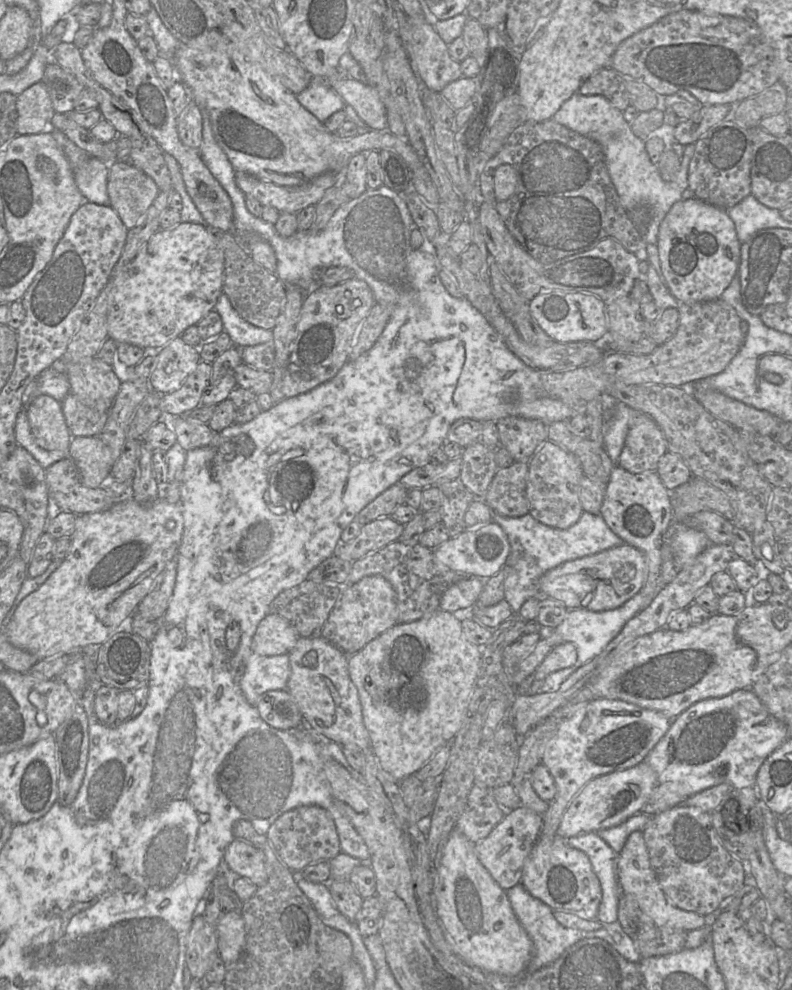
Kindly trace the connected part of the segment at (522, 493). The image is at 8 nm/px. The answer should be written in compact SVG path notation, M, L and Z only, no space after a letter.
M515 461L507 468L497 469L484 497L494 513L507 517L521 517L529 513L527 463Z

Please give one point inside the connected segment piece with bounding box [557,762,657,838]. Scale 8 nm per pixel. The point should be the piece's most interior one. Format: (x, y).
(607, 801)

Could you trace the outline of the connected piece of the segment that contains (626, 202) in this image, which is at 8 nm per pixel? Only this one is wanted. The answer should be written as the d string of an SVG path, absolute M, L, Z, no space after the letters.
M575 93L562 104L552 120L601 145L610 178L622 206L628 213L640 207L648 210L647 231L643 235L641 247L635 253L639 261L648 260L647 245L657 244L661 222L674 204L682 200L684 191L689 188L688 170L695 143L685 146L681 157L681 167L675 178L672 181L664 181L657 165L653 164L649 158L645 141L633 133L623 112L615 108L604 96Z

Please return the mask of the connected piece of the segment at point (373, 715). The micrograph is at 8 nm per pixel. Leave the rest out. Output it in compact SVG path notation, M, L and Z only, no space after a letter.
M438 609L419 620L396 623L348 657L349 676L358 690L370 749L382 769L398 782L414 775L439 748L450 745L466 715L481 666L482 650L467 640L462 617Z

